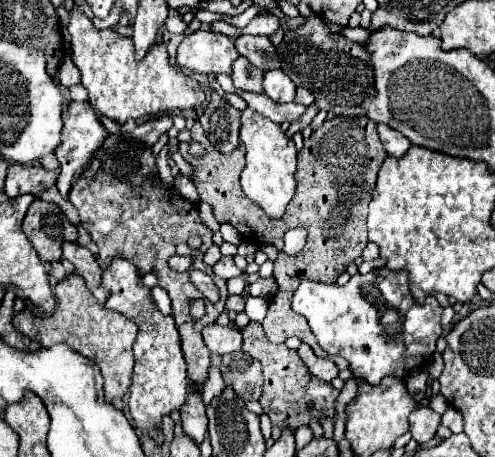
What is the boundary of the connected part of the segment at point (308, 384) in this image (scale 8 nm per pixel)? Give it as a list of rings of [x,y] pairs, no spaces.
[[[248,322],[248,326],[242,330],[242,336],[244,336],[242,350],[248,352],[252,358],[258,358],[258,362],[262,364],[264,386],[262,386],[262,396],[258,402],[262,404],[262,410],[272,420],[274,440],[280,438],[284,428],[294,432],[300,426],[308,426],[310,420],[322,422],[324,418],[328,418],[336,422],[336,396],[340,392],[332,384],[322,382],[316,376],[312,376],[296,350],[290,350],[284,344],[268,342],[258,322]]]

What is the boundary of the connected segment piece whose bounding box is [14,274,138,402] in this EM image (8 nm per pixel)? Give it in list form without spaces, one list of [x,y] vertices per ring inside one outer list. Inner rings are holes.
[[[78,274],[68,276],[56,286],[56,300],[58,300],[58,308],[50,314],[50,318],[36,318],[30,314],[30,310],[24,310],[14,316],[14,328],[22,336],[30,340],[38,340],[42,348],[66,344],[78,354],[94,360],[104,376],[104,400],[112,402],[116,398],[124,398],[130,388],[130,374],[134,366],[132,344],[138,332],[134,322],[98,304],[90,296],[84,280]]]

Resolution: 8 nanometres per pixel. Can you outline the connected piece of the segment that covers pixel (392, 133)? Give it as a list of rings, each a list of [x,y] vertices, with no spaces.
[[[384,124],[378,126],[378,134],[380,134],[380,142],[384,144],[384,148],[386,148],[386,152],[388,152],[390,156],[400,158],[400,156],[404,156],[406,150],[410,148],[408,138],[404,138],[400,132],[396,132],[396,130],[392,130],[392,128],[384,126]]]

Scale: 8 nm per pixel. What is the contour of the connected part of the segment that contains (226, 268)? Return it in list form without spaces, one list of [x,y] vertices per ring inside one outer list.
[[[222,256],[222,258],[212,266],[212,270],[214,270],[214,274],[216,274],[216,276],[220,276],[220,278],[224,278],[224,280],[228,280],[228,278],[234,278],[234,276],[240,276],[240,274],[242,274],[242,272],[236,268],[234,258],[230,258],[230,256]]]

